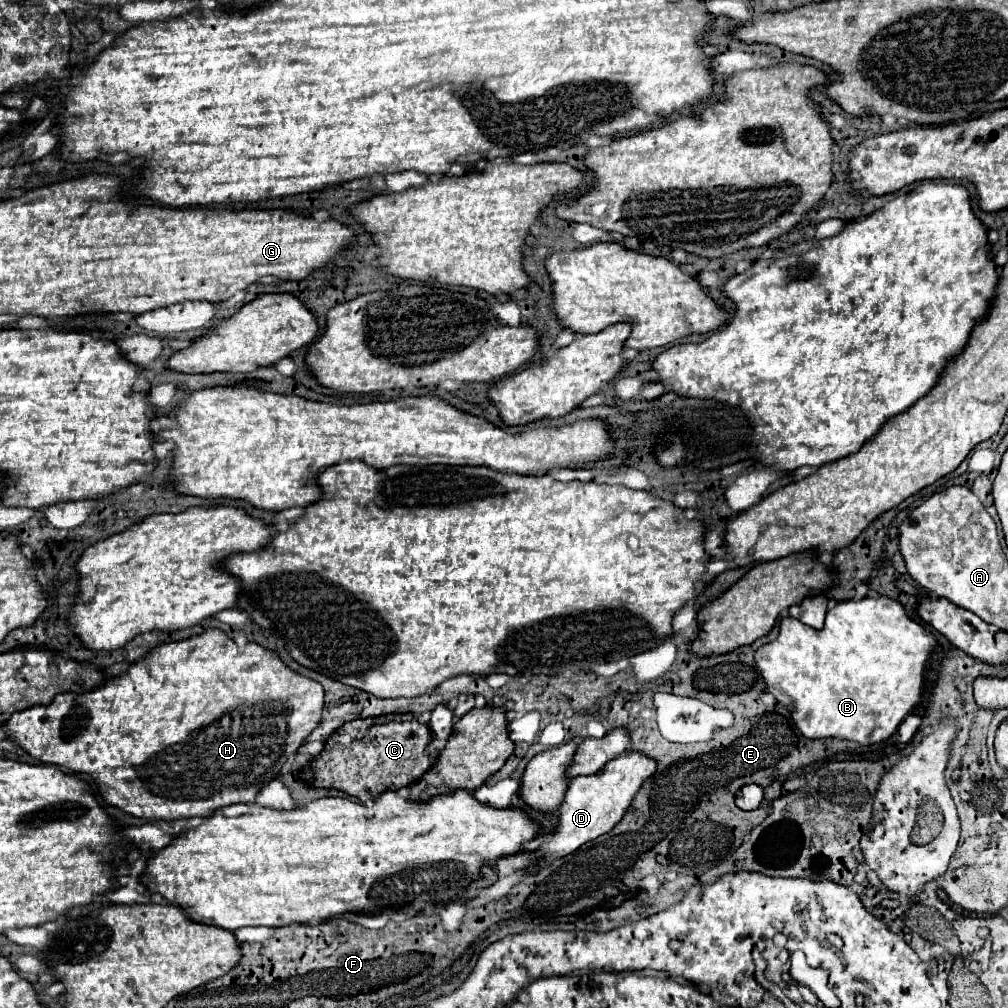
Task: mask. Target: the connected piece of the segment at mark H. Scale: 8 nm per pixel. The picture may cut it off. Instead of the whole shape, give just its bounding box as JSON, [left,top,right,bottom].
[4,630,324,820]

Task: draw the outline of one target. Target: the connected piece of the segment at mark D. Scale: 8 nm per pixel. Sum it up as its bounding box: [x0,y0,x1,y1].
[536,752,656,860]

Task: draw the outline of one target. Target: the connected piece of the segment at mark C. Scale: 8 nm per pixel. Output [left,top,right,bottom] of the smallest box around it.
[300,714,438,802]

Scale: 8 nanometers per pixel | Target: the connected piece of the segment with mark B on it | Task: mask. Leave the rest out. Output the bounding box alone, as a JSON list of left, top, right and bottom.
[756,598,936,744]

